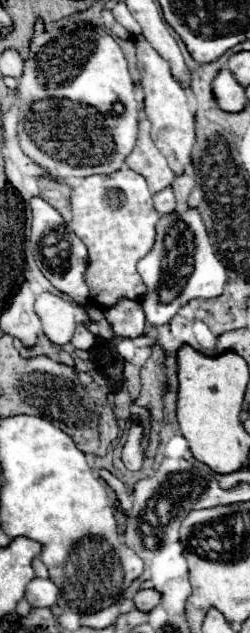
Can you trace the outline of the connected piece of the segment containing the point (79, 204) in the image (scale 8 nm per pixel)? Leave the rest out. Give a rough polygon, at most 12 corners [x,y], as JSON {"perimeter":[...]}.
{"perimeter":[[122,166],[72,190],[90,302],[142,300],[158,212]]}

